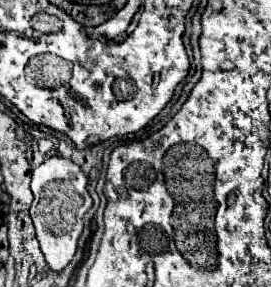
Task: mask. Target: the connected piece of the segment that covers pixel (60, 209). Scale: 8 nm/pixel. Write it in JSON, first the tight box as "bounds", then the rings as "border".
{"bounds":[30,156,92,270],"border":[[[50,156],[32,170],[32,194],[34,202],[30,206],[30,216],[36,226],[42,254],[52,270],[64,270],[74,258],[82,234],[82,218],[92,206],[92,198],[86,190],[86,176],[72,160]]]}

